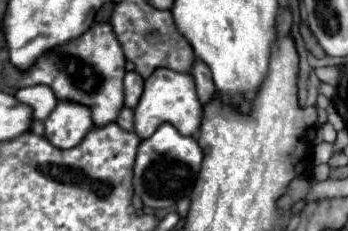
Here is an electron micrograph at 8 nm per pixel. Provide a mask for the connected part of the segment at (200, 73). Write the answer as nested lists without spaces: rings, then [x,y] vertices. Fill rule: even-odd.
[[[197,58],[195,64],[193,64],[193,68],[189,70],[189,74],[195,80],[201,104],[207,104],[207,100],[211,100],[215,96],[215,84],[213,84],[213,78],[211,78],[211,72],[209,72],[207,64]]]

